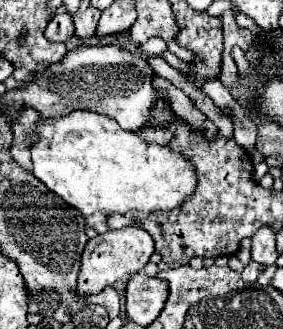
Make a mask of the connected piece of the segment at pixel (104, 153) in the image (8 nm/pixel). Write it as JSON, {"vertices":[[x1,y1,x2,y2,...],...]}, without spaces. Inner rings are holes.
{"vertices":[[78,109,66,117,38,121,36,129,32,173,84,217,96,211,170,211,196,187,194,167,184,155,142,141,106,115]]}

